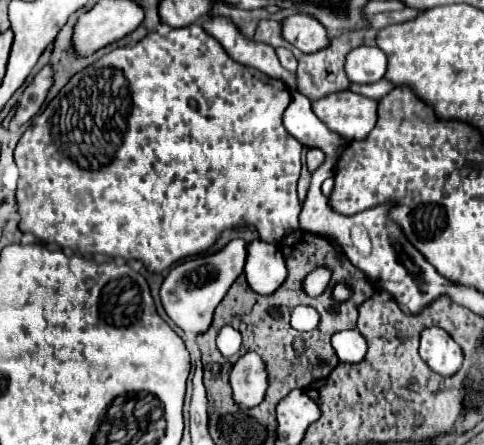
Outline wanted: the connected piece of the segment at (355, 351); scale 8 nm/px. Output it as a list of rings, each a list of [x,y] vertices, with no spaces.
[[[357,329],[335,333],[331,337],[331,345],[341,363],[359,363],[367,353],[367,341],[361,333],[357,333]]]

